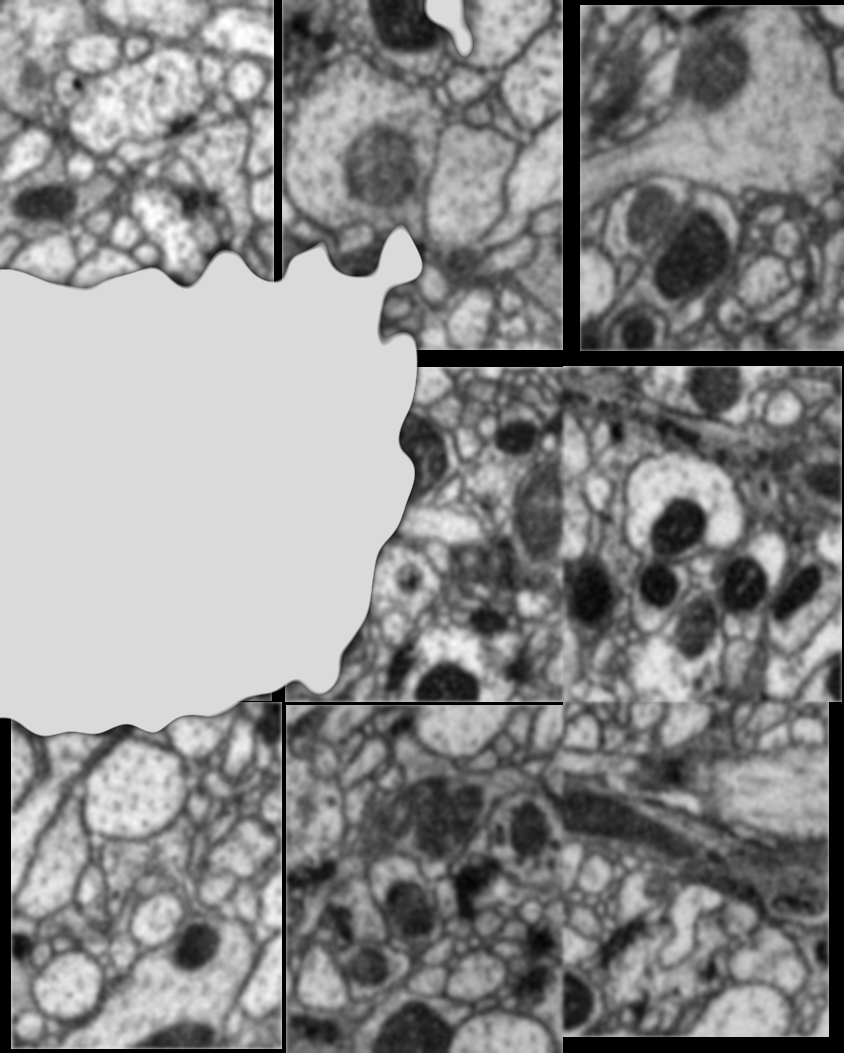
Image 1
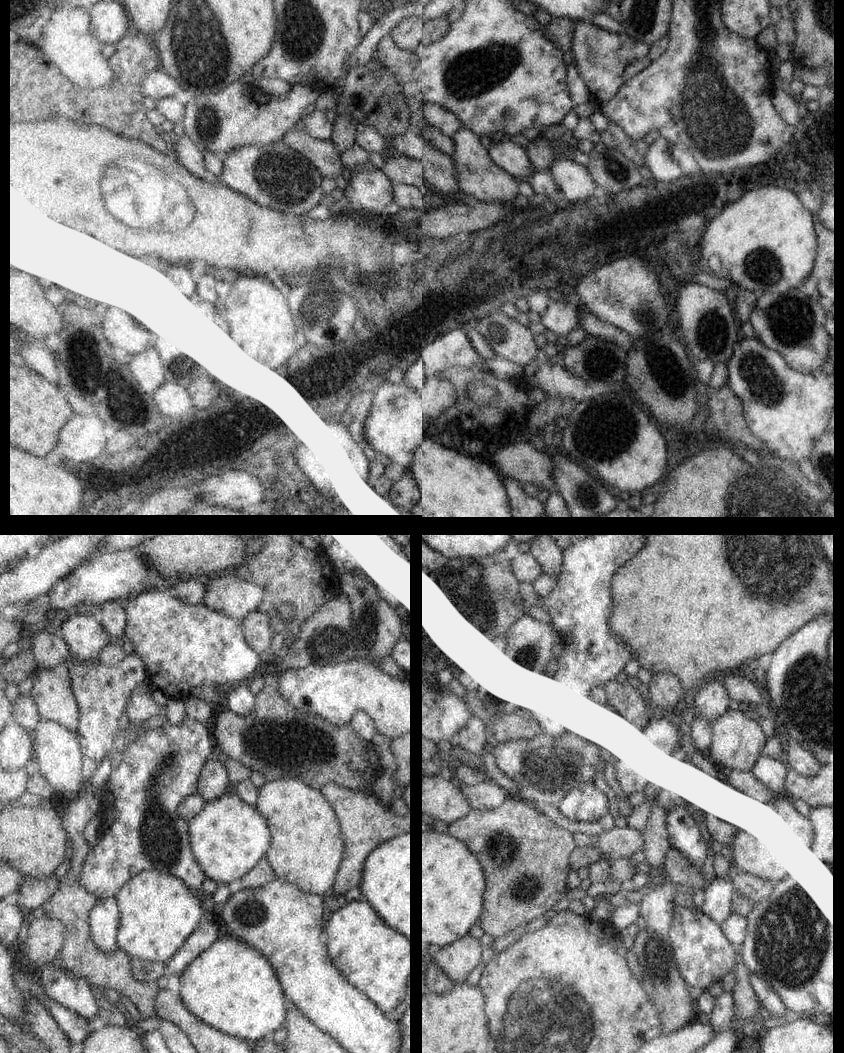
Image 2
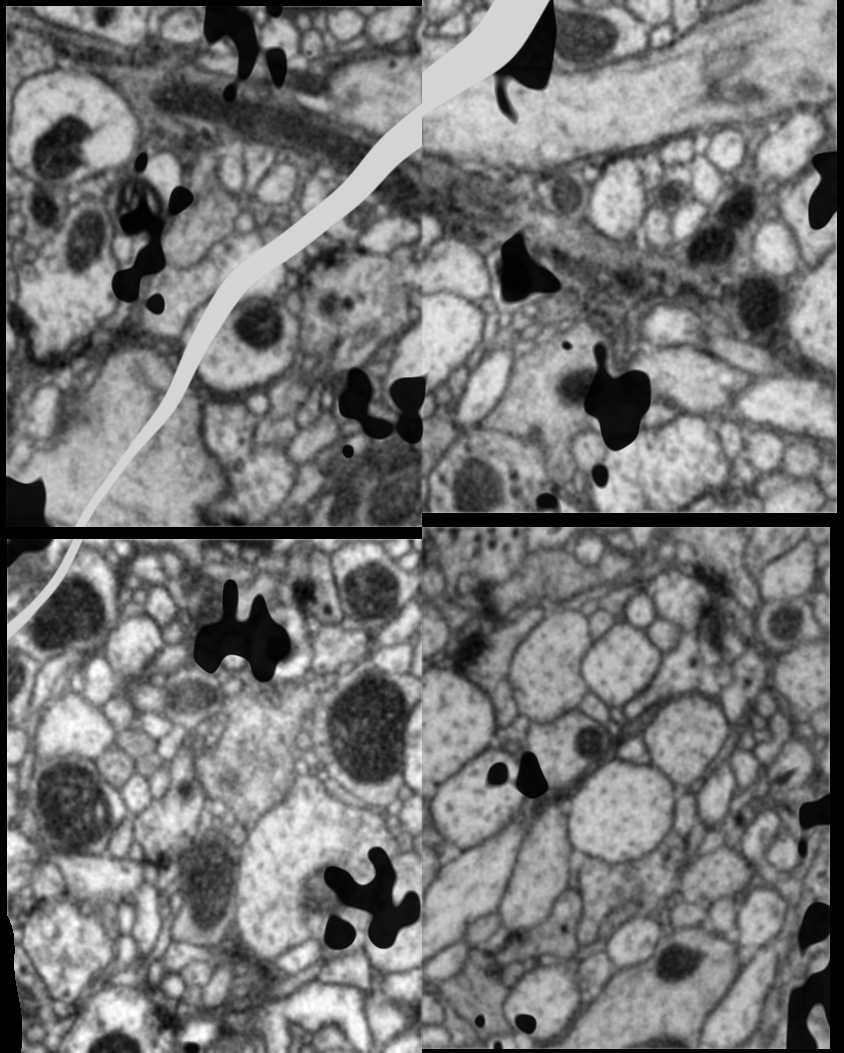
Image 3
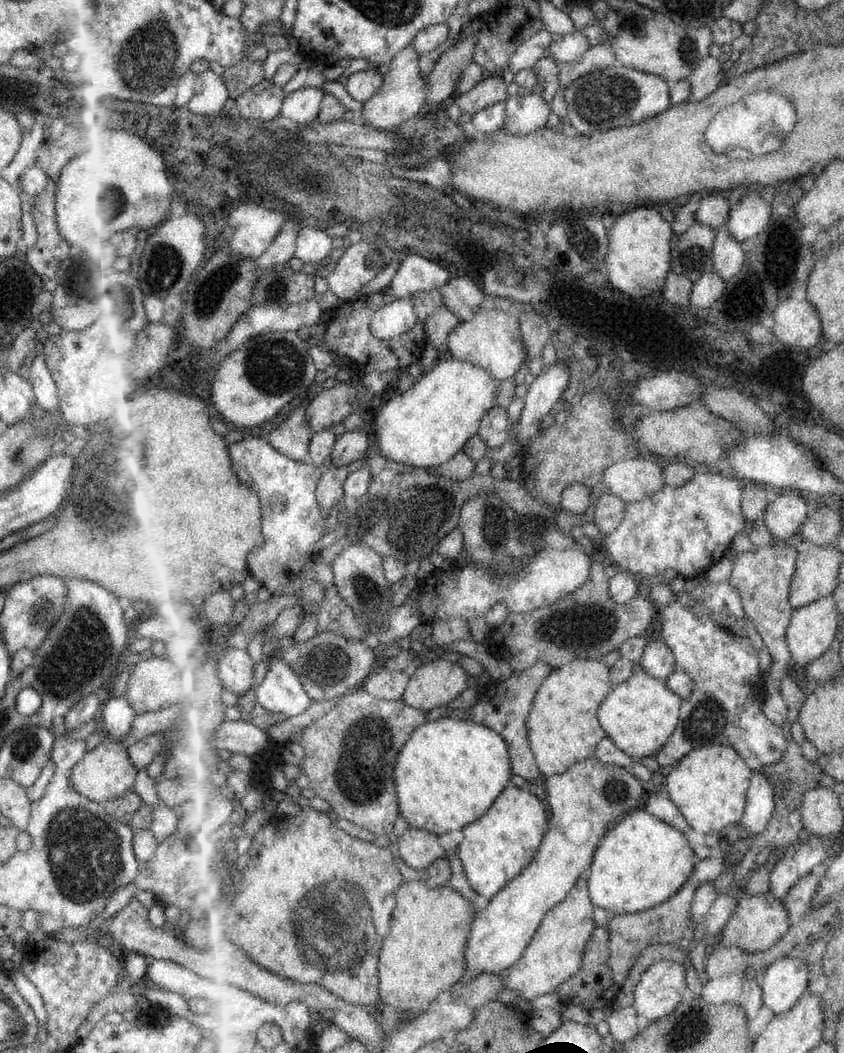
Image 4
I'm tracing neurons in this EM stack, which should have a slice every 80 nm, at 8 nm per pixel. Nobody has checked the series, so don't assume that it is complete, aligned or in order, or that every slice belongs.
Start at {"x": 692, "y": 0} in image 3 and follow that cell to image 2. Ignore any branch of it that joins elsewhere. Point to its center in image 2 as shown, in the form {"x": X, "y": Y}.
{"x": 188, "y": 153}

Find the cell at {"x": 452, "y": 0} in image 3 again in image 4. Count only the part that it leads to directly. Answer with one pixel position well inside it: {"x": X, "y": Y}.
{"x": 489, "y": 91}

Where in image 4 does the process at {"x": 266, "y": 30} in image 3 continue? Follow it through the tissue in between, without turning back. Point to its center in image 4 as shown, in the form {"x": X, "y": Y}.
{"x": 300, "y": 107}

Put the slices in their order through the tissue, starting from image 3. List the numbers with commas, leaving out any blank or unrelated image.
3, 1, 4, 2

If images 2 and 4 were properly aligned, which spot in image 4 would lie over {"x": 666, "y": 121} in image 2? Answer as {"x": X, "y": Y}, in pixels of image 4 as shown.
{"x": 199, "y": 56}

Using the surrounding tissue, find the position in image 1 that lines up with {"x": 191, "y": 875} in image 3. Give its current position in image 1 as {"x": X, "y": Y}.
{"x": 523, "y": 518}

